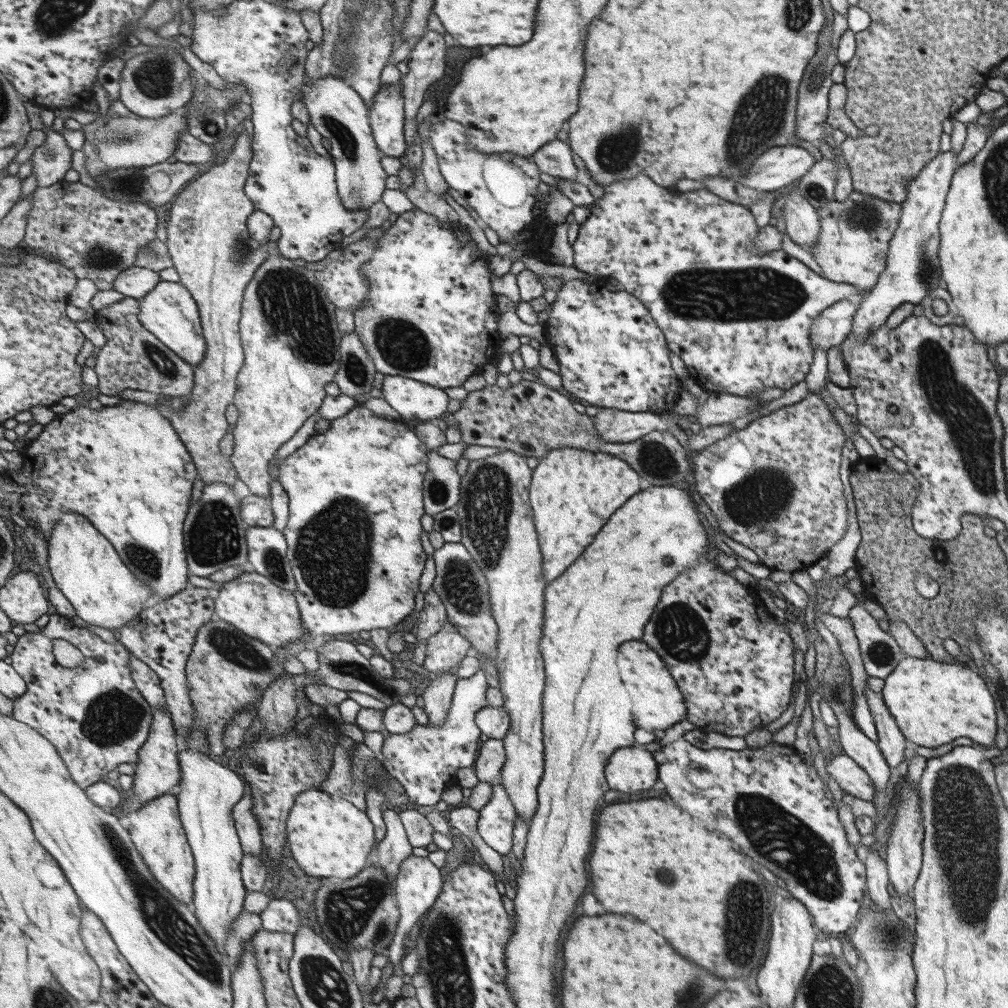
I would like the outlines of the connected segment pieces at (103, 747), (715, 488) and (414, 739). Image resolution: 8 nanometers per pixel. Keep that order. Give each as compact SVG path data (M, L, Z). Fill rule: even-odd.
M57 613L50 618L51 621L41 631L30 632L19 638L9 659L29 683L29 692L16 700L14 717L37 728L44 736L54 741L62 753L62 758L70 767L72 776L82 788L88 789L118 769L120 764L140 763L141 750L149 741L155 721L155 707L138 689L132 666L134 655L124 643L106 642L87 628L76 626L72 618L66 615ZM58 639L68 640L80 648L86 656L86 663L78 668L66 668L58 663L54 656L54 641Z
M811 392L799 402L780 407L770 412L768 416L758 417L752 420L744 429L738 429L730 436L711 444L708 448L703 448L693 453L691 457L691 470L694 470L696 489L702 500L708 504L718 524L722 527L723 532L732 538L732 540L736 540L736 542L744 544L746 548L754 550L758 555L760 563L768 566L771 571L782 570L782 572L792 573L792 570L810 568L818 558L822 558L846 534L848 528L847 500L844 496L843 482L840 478L842 449L844 448L846 437L837 418L832 417L832 412L828 408L828 405L819 395Z
M482 669L476 676L457 679L451 707L444 724L417 724L406 734L390 734L382 745L386 772L398 781L409 795L409 800L420 806L434 806L444 792L442 784L456 780L458 768L476 764L476 750L480 742L477 712L487 706L489 685Z

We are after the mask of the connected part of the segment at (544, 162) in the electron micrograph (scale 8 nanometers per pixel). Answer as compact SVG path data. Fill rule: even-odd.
M556 139L539 150L532 159L542 173L576 182L578 172L572 162L572 152L568 144Z

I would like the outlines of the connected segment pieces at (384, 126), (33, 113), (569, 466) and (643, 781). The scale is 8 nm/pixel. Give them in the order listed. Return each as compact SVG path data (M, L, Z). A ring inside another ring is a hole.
M403 82L391 87L382 87L368 109L377 148L385 157L402 158L402 154L406 152Z
M25 100L26 110L30 116L32 129L44 131L47 141L40 146L33 155L34 176L38 176L40 187L50 187L54 184L65 181L66 174L74 166L74 150L68 144L64 135L54 128L49 127L41 115L41 111L46 109L45 105L40 105L34 100Z
M562 447L539 459L529 492L530 502L534 504L534 524L538 530L540 550L543 554L543 575L548 582L552 582L574 564L576 558L584 552L584 548L594 542L594 536L600 532L604 522L608 522L608 518L631 496L640 492L640 476L621 457L576 447Z
M636 744L630 748L619 748L606 767L611 790L618 792L640 792L650 790L658 780L658 766L652 752Z

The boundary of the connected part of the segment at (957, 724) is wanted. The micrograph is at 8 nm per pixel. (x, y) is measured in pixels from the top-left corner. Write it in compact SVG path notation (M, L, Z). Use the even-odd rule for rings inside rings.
M908 657L896 665L896 668L884 679L886 683L882 690L882 698L895 718L901 733L914 744L926 748L938 748L942 744L948 744L956 738L970 738L975 746L994 748L996 738L996 706L990 690L986 688L984 680L976 674L976 670L968 670L960 666L961 662L955 664L940 664L931 658L918 659Z

